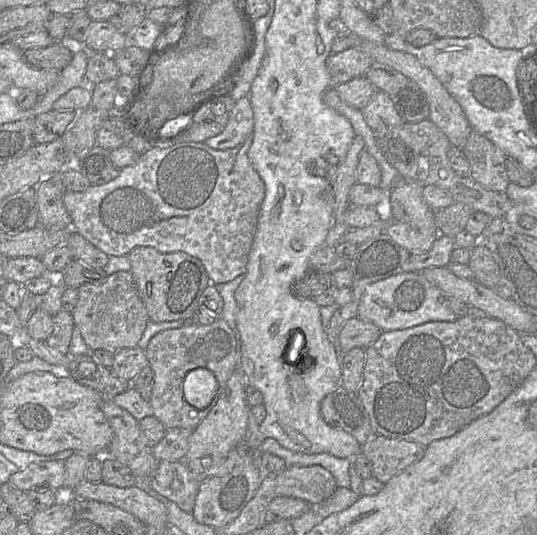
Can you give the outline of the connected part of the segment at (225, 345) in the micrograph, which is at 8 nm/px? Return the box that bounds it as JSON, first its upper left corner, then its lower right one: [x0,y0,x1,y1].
[144,316,236,431]

